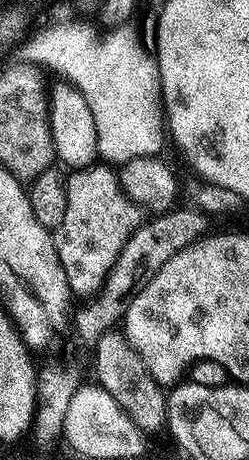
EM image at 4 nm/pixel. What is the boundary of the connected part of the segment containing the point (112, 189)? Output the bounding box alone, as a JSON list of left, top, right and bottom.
[54,161,142,297]

